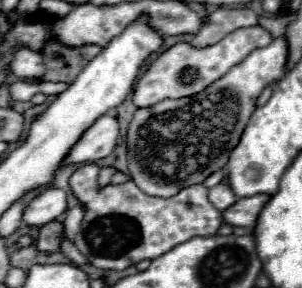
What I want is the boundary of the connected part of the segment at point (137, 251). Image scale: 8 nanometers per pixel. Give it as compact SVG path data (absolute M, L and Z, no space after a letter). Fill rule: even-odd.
M83 165L69 181L77 199L87 205L81 231L81 241L85 241L81 253L93 267L123 271L143 259L155 259L171 251L175 245L189 241L191 237L215 235L223 225L221 211L209 203L205 185L193 185L175 197L161 199L145 195L133 181L97 189L97 175L97 165Z

